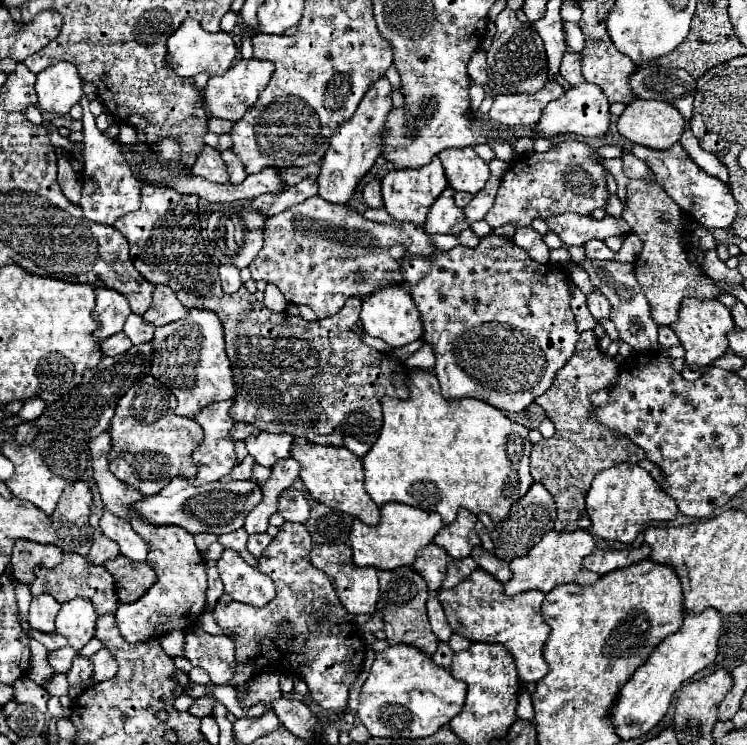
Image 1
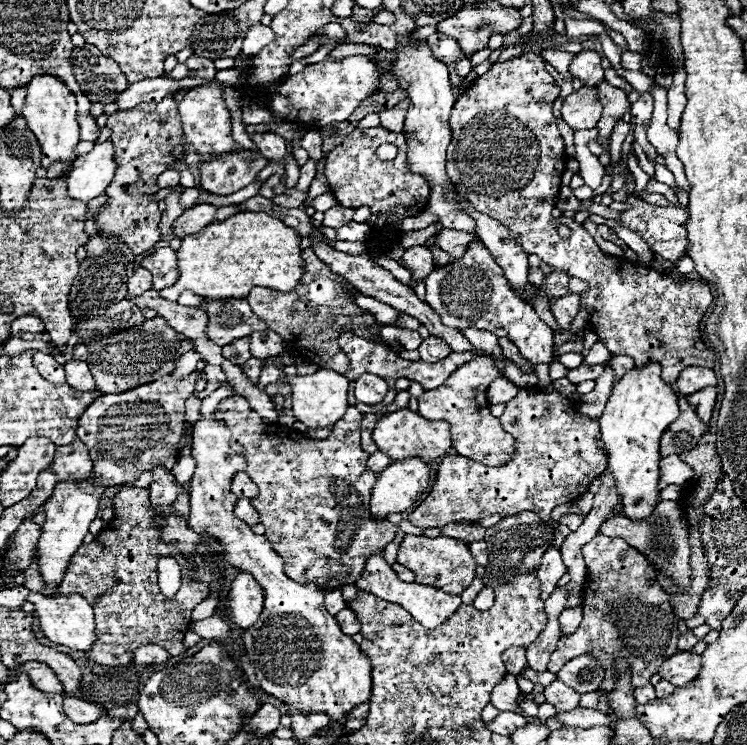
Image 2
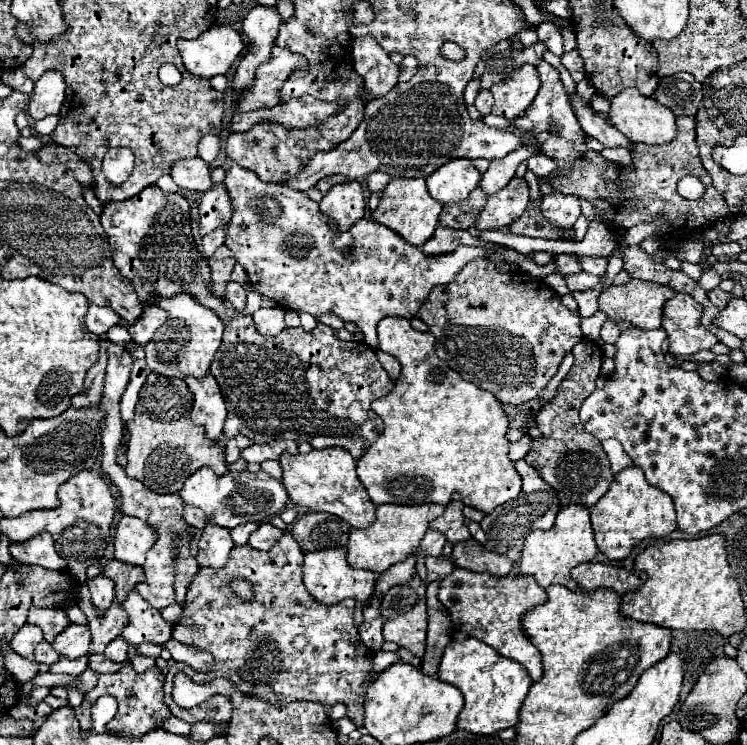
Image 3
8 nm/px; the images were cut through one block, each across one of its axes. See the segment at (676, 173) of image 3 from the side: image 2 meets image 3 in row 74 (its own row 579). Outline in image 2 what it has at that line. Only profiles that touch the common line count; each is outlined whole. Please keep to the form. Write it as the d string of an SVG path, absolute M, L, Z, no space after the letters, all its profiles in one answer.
M550 546L546 550L546 554L542 556L540 568L538 568L538 580L542 582L542 594L540 598L543 601L550 598L550 594L556 590L556 582L566 574L566 566L562 564L562 556L560 550Z

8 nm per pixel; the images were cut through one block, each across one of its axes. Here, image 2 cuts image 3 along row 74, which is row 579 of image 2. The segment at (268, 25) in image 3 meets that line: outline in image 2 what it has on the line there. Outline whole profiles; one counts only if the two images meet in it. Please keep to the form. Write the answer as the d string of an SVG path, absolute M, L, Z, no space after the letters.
M240 572L234 578L232 588L224 600L222 614L238 628L246 630L254 626L254 622L258 620L262 606L264 606L264 590L250 574Z

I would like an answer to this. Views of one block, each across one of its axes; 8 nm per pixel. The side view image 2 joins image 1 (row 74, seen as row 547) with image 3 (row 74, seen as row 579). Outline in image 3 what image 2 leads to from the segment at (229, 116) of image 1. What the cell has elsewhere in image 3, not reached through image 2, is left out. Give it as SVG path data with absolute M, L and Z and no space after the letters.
M278 46L272 48L272 58L256 70L254 84L240 92L234 102L234 112L252 112L272 108L280 102L278 92L284 80L298 68L306 68L306 58Z

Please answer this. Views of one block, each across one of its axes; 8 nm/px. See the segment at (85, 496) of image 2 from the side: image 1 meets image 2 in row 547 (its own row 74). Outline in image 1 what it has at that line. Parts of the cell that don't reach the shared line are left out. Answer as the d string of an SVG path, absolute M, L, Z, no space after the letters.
M58 62L38 74L36 80L38 106L46 112L68 114L68 110L80 102L82 78L78 74L76 64Z

